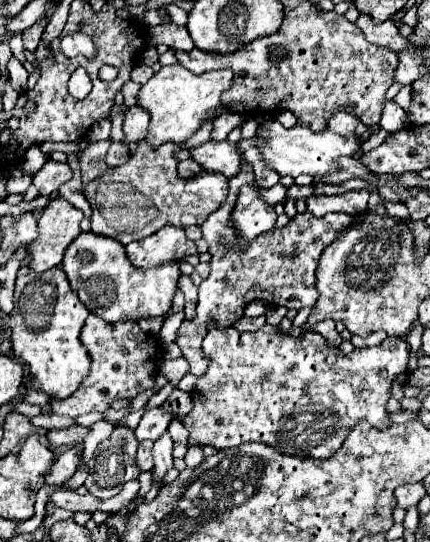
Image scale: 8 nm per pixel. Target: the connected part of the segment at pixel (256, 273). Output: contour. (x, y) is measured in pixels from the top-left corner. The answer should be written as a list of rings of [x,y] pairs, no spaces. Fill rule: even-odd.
[[[242,166],[242,172],[236,178],[230,178],[230,190],[226,202],[208,216],[202,226],[202,238],[210,246],[212,262],[210,262],[210,276],[202,280],[198,292],[198,306],[196,318],[186,320],[180,330],[176,344],[182,348],[184,358],[190,364],[190,372],[194,376],[202,376],[210,364],[208,356],[202,352],[202,340],[212,326],[228,328],[234,326],[244,316],[244,306],[252,300],[262,300],[266,304],[276,304],[292,310],[302,310],[312,306],[318,298],[316,294],[316,270],[318,258],[326,246],[330,246],[342,230],[352,224],[358,224],[358,216],[332,212],[322,218],[304,212],[298,214],[288,226],[274,228],[268,234],[262,234],[254,242],[248,244],[248,250],[240,250],[236,230],[230,228],[230,214],[234,210],[238,192],[244,184],[254,180],[252,166]]]

